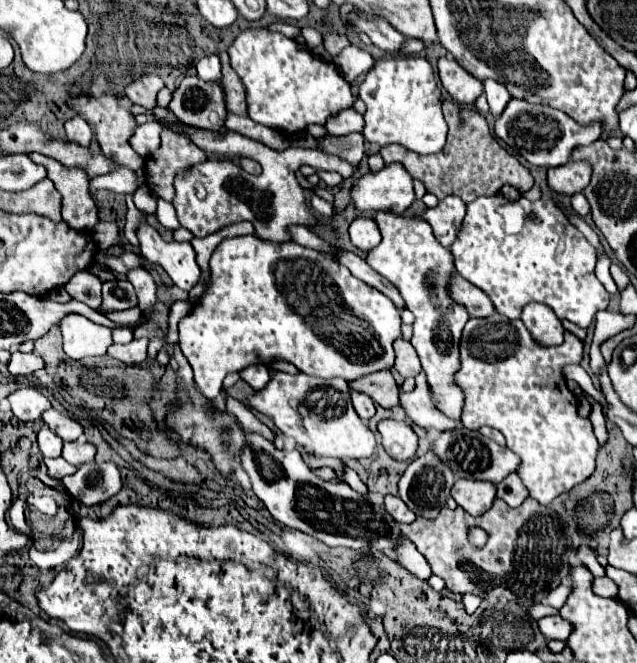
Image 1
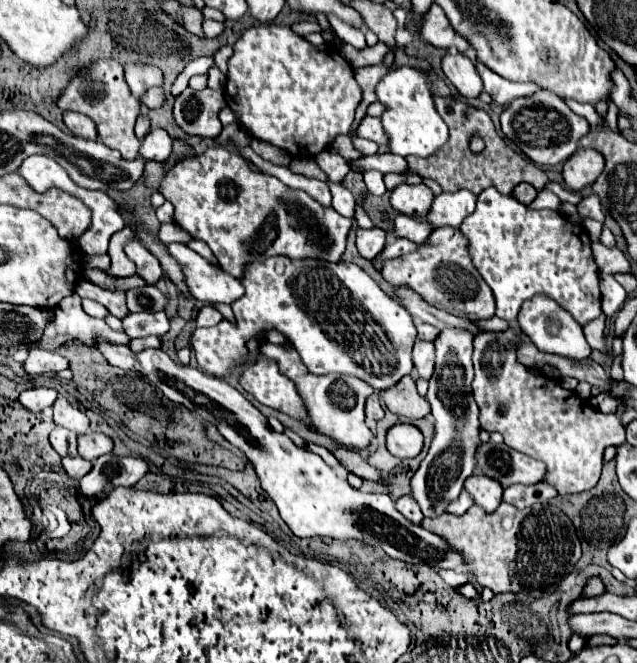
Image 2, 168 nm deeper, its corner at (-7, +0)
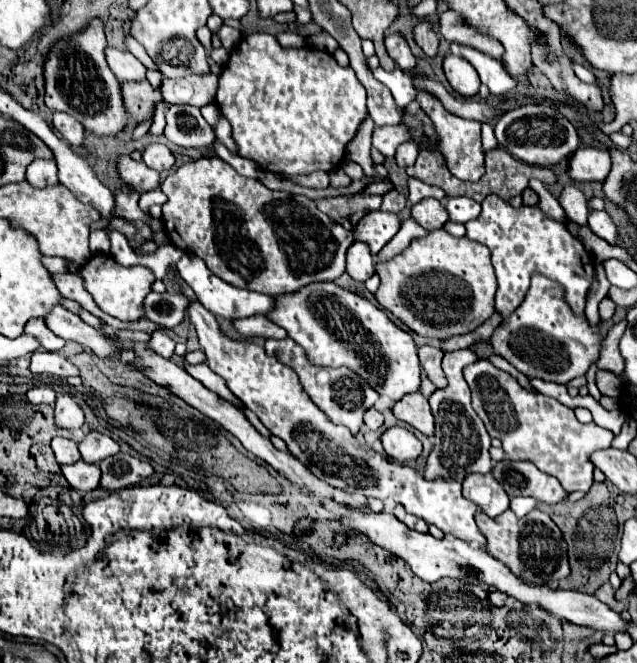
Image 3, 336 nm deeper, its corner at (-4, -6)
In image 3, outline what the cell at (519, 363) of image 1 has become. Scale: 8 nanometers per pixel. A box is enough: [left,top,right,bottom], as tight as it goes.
[465,359,613,493]

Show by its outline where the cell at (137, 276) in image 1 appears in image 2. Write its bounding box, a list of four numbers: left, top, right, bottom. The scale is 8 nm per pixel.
[124,241,162,285]

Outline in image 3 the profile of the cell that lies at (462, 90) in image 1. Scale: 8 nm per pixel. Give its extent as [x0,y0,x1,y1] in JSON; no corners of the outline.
[443,53,481,99]

